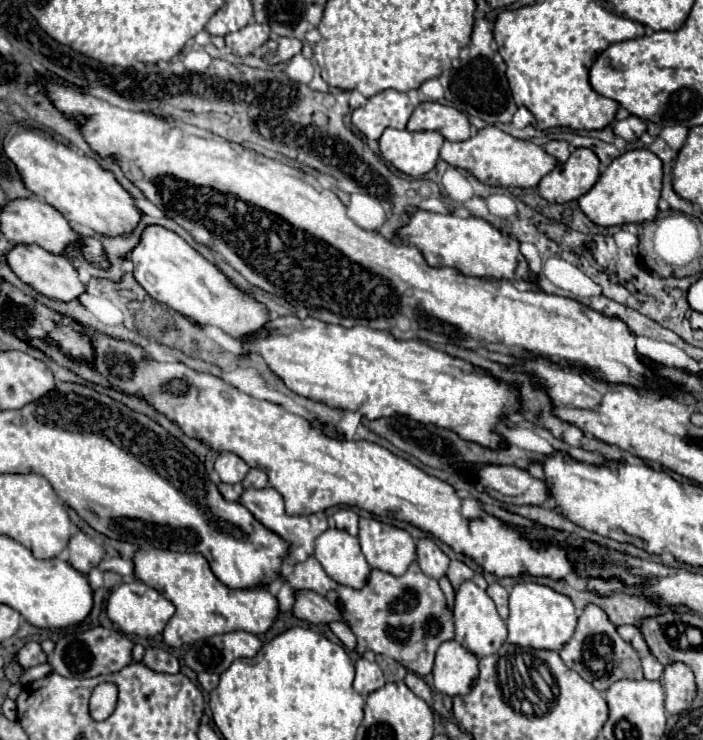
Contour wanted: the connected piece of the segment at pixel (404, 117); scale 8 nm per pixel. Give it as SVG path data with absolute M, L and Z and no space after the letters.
M384 90L352 112L352 124L368 138L378 140L384 128L406 128L414 106L408 96L396 90Z

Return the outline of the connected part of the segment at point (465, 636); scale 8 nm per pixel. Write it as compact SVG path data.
M472 580L464 582L456 592L454 626L456 626L454 640L478 658L494 654L506 640L506 622L498 616L496 606L494 606L492 598L486 594L486 590L480 590Z

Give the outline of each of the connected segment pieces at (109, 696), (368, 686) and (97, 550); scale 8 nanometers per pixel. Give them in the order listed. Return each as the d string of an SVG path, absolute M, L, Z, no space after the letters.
M98 684L90 698L90 714L94 720L106 720L116 706L118 688L114 684Z
M366 658L356 660L356 676L354 676L354 690L360 696L368 696L370 692L378 690L384 686L384 676L382 670L376 662L370 662Z
M78 532L70 538L68 550L70 550L70 564L82 574L88 574L94 566L98 566L104 556L104 548L96 544L92 538L88 538L84 532Z

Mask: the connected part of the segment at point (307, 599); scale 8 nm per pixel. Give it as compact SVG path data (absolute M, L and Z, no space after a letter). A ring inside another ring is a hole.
M298 592L292 614L310 624L330 624L342 620L338 606L330 604L324 596L316 592Z

